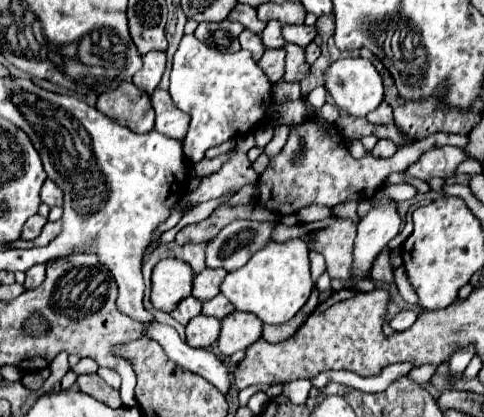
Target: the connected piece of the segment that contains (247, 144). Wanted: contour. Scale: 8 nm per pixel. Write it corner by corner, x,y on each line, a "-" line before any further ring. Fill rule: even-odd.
252,132
237,139
237,147
231,153
231,159
213,175
203,177
195,193
189,195
189,203
203,203
209,199
219,199
230,191
239,191
245,185
255,182
259,175
255,173
247,152
255,146

